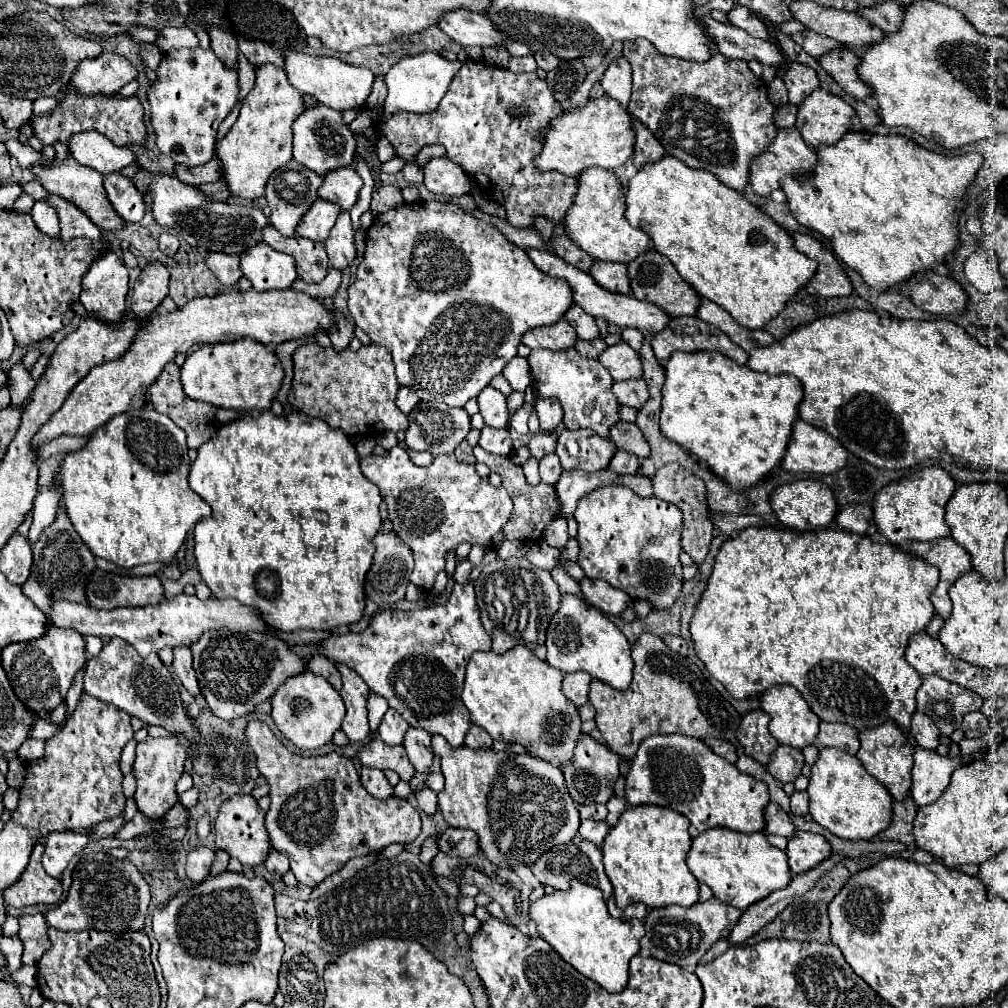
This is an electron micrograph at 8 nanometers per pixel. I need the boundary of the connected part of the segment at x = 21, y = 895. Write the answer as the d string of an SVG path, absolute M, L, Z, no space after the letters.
M36 842L30 862L20 876L20 880L12 886L6 888L4 900L12 908L24 908L24 906L34 906L34 904L56 904L62 898L62 886L60 880L48 876L42 868L42 858L44 854L44 842Z

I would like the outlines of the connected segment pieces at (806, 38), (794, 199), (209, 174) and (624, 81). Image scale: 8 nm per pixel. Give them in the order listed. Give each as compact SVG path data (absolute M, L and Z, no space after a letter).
M812 30L798 32L798 34L792 36L792 40L796 40L796 42L798 42L810 56L814 56L814 58L820 58L820 56L824 56L824 54L836 50L836 48L846 48L846 46L840 44L838 40L832 40L832 38L828 38L828 36L818 36L818 34L812 32Z
M782 128L774 142L752 162L750 184L760 196L770 196L770 192L778 190L782 184L794 218L830 240L834 254L860 272L864 282L872 288L882 292L898 288L914 274L946 264L950 254L960 246L958 218L966 208L966 192L974 184L976 172L984 160L978 152L950 158L924 150L904 136L878 136L870 132L848 132L836 144L818 146L816 152L804 144L798 128Z
M210 160L206 164L200 164L196 168L188 168L188 166L176 166L176 178L198 186L198 184L206 184L206 182L218 182L220 180L220 160Z
M624 56L614 58L602 78L604 92L626 106L630 102L630 84L632 84L632 70L628 60Z

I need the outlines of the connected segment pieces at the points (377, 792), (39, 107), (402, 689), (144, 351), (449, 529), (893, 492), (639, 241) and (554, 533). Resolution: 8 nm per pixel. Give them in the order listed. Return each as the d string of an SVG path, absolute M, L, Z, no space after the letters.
M362 768L360 774L360 782L362 786L376 798L390 798L394 788L388 784L386 776L382 770L374 770L374 768Z
M60 94L54 97L42 97L34 101L33 103L33 116L38 116L40 114L44 114L46 112L54 110L54 108L58 107L58 104L61 100Z
M454 584L446 604L436 608L380 612L364 632L330 636L322 648L330 662L356 670L368 688L384 696L412 728L440 734L454 748L464 744L470 728L470 714L460 698L464 668L476 650L490 650L490 636L480 622L472 584Z
M266 290L258 292L226 292L214 298L194 298L182 308L168 314L154 314L144 328L138 330L134 342L122 358L104 362L90 370L80 384L68 394L62 408L38 430L36 446L50 442L60 434L86 436L106 424L112 416L144 406L144 394L164 366L176 358L178 352L188 352L198 344L232 342L240 336L250 336L266 346L278 346L288 340L316 336L316 332L330 332L334 314L318 298L296 290Z
M394 446L384 456L364 456L360 468L380 488L394 532L412 548L416 566L410 582L424 592L434 586L436 574L444 570L450 550L456 550L462 542L490 548L492 538L502 530L512 512L508 492L502 486L492 486L488 478L476 474L472 464L462 464L456 456L436 456L430 466L418 468L402 446Z
M938 466L924 468L898 482L892 482L882 488L882 492L876 496L872 504L876 526L890 540L890 544L904 544L912 540L930 542L936 538L950 536L950 528L944 520L944 512L954 490L956 490L956 482L950 478L948 472L944 472Z
M588 168L578 176L578 194L574 198L574 206L566 214L566 234L592 258L608 260L608 262L632 262L636 256L648 252L652 242L646 232L634 228L624 218L626 210L626 184L614 172L606 168Z
M558 516L554 518L542 532L542 540L546 540L554 548L564 548L568 542L568 532L566 532L566 518Z

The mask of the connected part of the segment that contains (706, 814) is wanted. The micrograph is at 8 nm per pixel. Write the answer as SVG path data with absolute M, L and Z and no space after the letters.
M666 734L642 740L626 776L626 800L632 806L656 804L684 814L690 820L690 834L696 838L716 826L742 834L762 832L764 808L770 802L770 794L764 782L742 774L734 764L716 756L702 740Z

